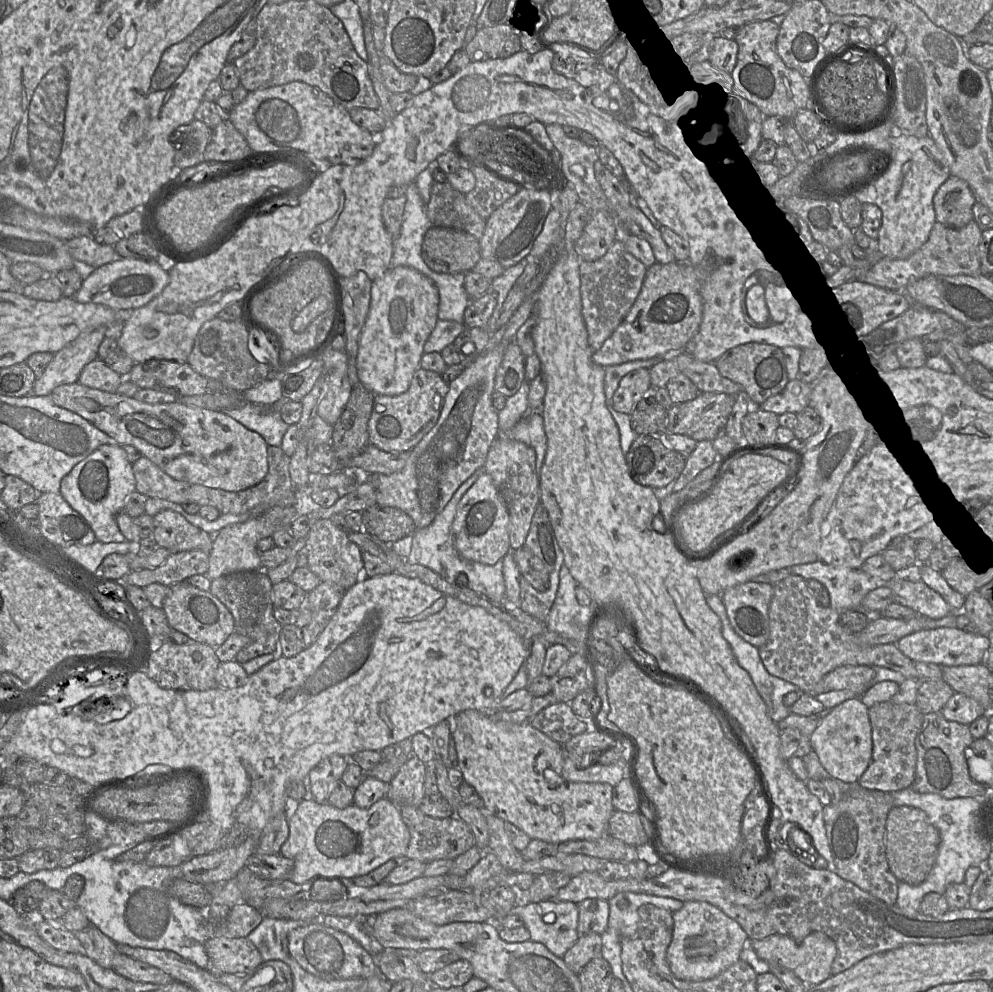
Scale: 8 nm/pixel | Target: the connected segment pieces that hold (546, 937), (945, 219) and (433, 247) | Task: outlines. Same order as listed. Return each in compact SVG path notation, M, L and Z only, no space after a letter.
M546 900L539 903L518 903L510 914L519 915L530 933L530 940L545 945L562 957L579 939L579 910L573 902Z
M951 175L933 198L936 221L948 227L962 228L974 220L972 209L975 203L968 183Z
M431 227L424 235L421 254L427 266L446 274L471 271L482 258L480 244L461 230Z

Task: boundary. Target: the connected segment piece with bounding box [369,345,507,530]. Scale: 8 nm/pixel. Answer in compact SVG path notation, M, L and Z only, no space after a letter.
M507 345L491 346L472 361L462 373L449 384L449 390L436 425L409 452L404 468L390 475L370 474L377 492L377 504L394 507L409 515L416 530L429 526L451 500L457 489L475 472L483 470L489 449L498 437L499 416L492 404L496 372L502 362Z

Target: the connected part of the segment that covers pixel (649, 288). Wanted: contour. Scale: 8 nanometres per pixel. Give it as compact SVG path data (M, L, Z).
M706 254L699 264L656 262L648 267L633 306L602 347L593 352L592 361L605 368L629 361L669 357L683 351L686 343L698 331L703 315L701 287L715 269L713 254Z

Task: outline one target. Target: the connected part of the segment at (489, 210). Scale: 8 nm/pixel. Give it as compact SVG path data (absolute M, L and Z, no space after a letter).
M461 159L461 164L469 167L476 178L474 189L465 194L466 199L485 220L521 189L515 183L504 181L481 167L473 166L466 160Z

